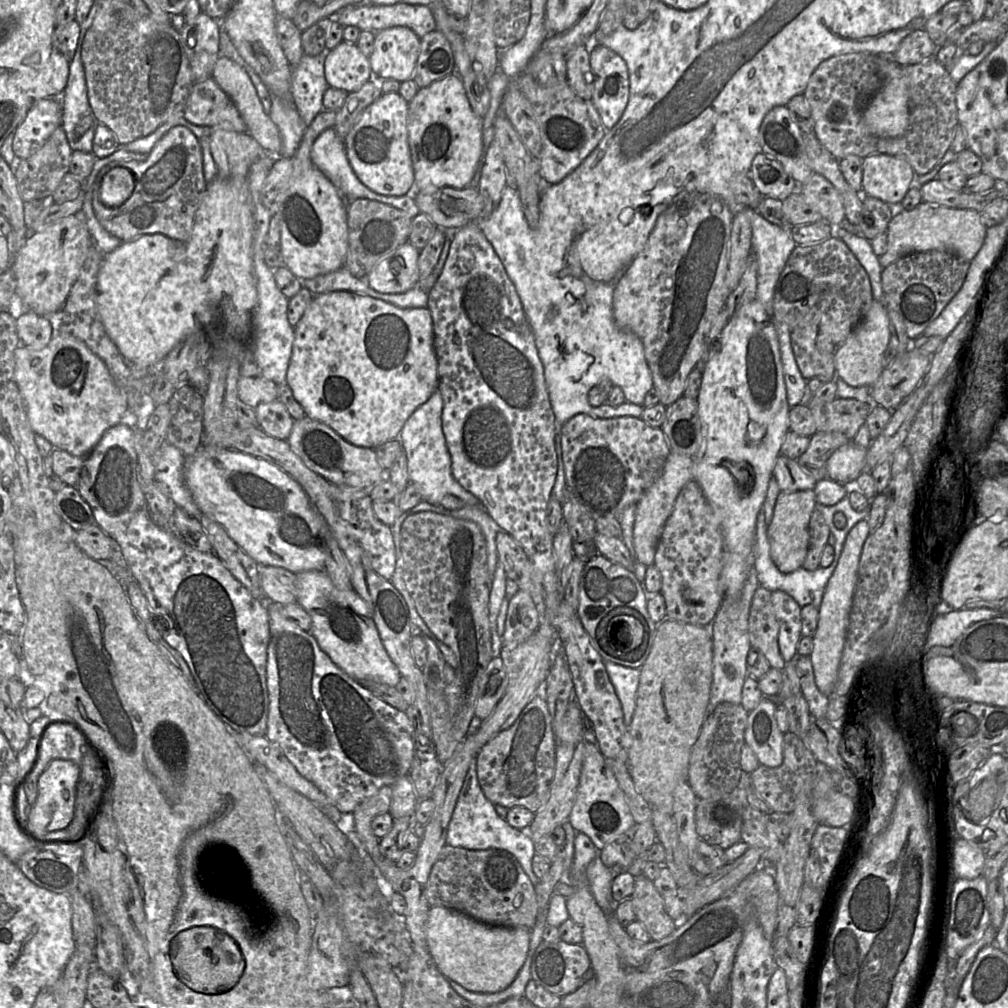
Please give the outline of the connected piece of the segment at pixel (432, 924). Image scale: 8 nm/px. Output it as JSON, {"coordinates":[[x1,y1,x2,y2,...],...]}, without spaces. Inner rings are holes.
{"coordinates":[[444,906,430,907,425,926,427,948,441,973,477,993,496,993,513,982,526,959,530,931,488,925]]}

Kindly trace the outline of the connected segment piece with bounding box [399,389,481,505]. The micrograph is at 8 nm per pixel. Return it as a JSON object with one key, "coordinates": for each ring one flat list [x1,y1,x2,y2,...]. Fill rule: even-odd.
{"coordinates":[[436,390,432,396,409,417,400,433,399,440,406,452,410,484,417,485,424,501,439,504,447,495,454,495,467,504,479,505,479,499,463,488,454,478,451,456,442,428,443,398]]}

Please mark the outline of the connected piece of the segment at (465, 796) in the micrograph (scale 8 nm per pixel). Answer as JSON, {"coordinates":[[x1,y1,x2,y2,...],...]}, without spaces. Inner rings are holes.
{"coordinates":[[473,758,449,822,446,844,469,850,490,848,506,850,517,858,535,886,540,879,537,878,532,868,532,859,536,853,533,840,527,830,516,829,507,823,505,818,508,810,504,806,494,805,485,797,477,778,477,761]]}

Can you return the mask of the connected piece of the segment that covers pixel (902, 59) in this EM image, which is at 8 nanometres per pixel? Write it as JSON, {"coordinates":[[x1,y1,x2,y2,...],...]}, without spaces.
{"coordinates":[[919,29,902,39,890,57,899,65,913,65,934,57,936,51,936,44,928,33]]}

